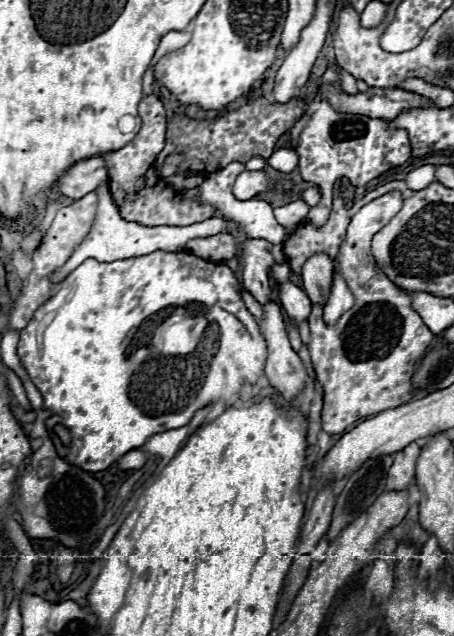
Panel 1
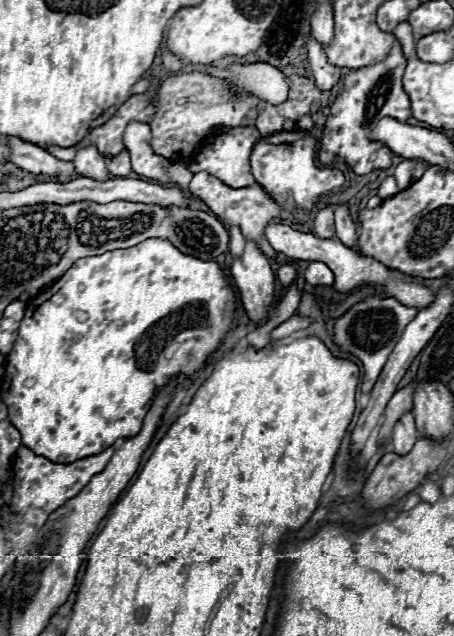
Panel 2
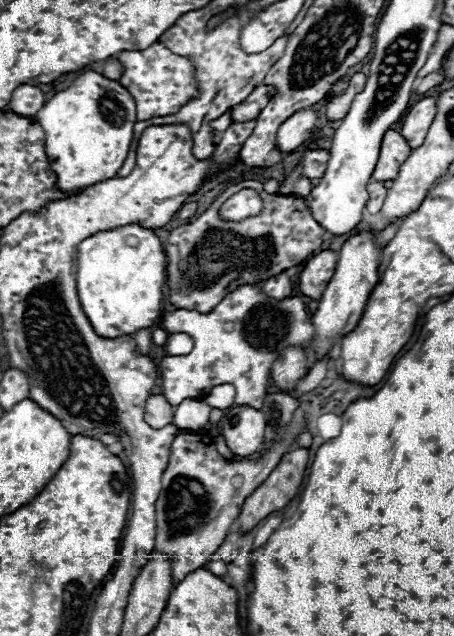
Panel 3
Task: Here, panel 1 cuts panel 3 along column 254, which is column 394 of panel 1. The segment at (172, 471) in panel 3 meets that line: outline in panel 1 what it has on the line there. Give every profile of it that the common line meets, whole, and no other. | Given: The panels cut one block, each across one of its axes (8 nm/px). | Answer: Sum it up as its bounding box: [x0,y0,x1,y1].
[388,442,420,490]

